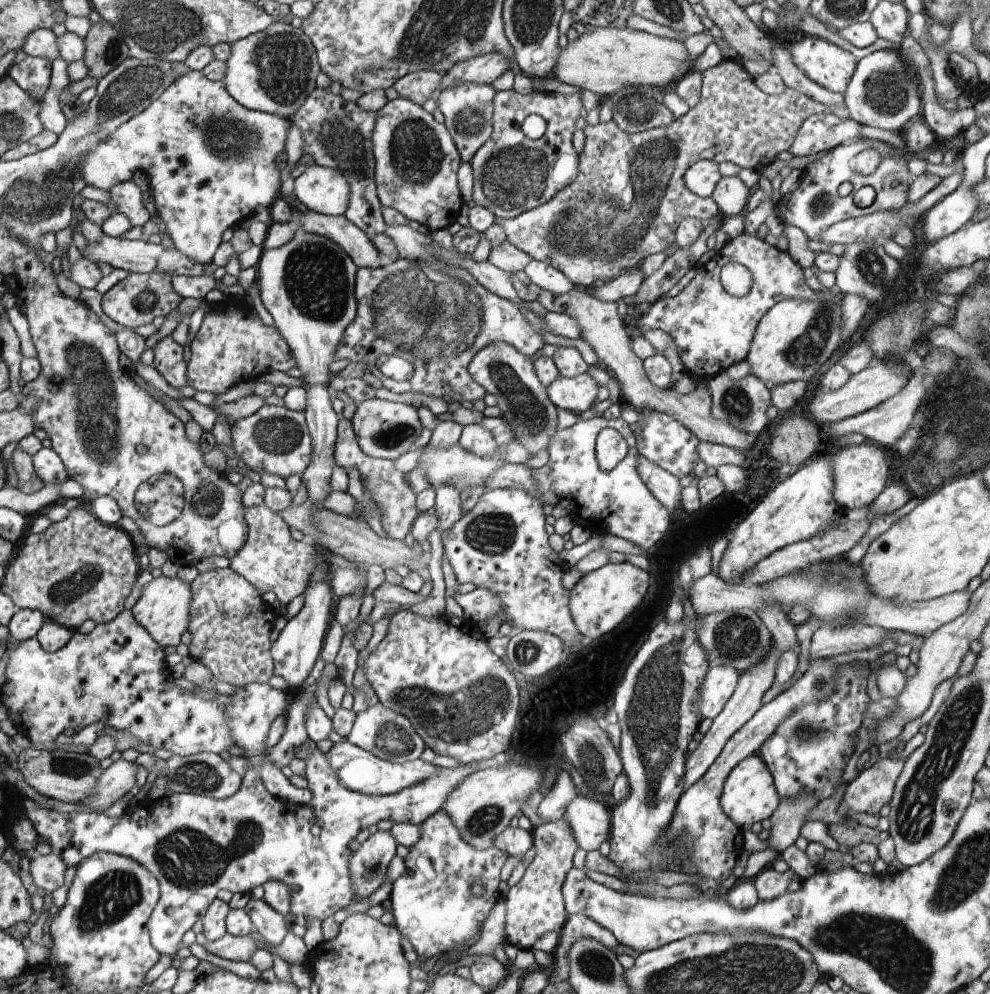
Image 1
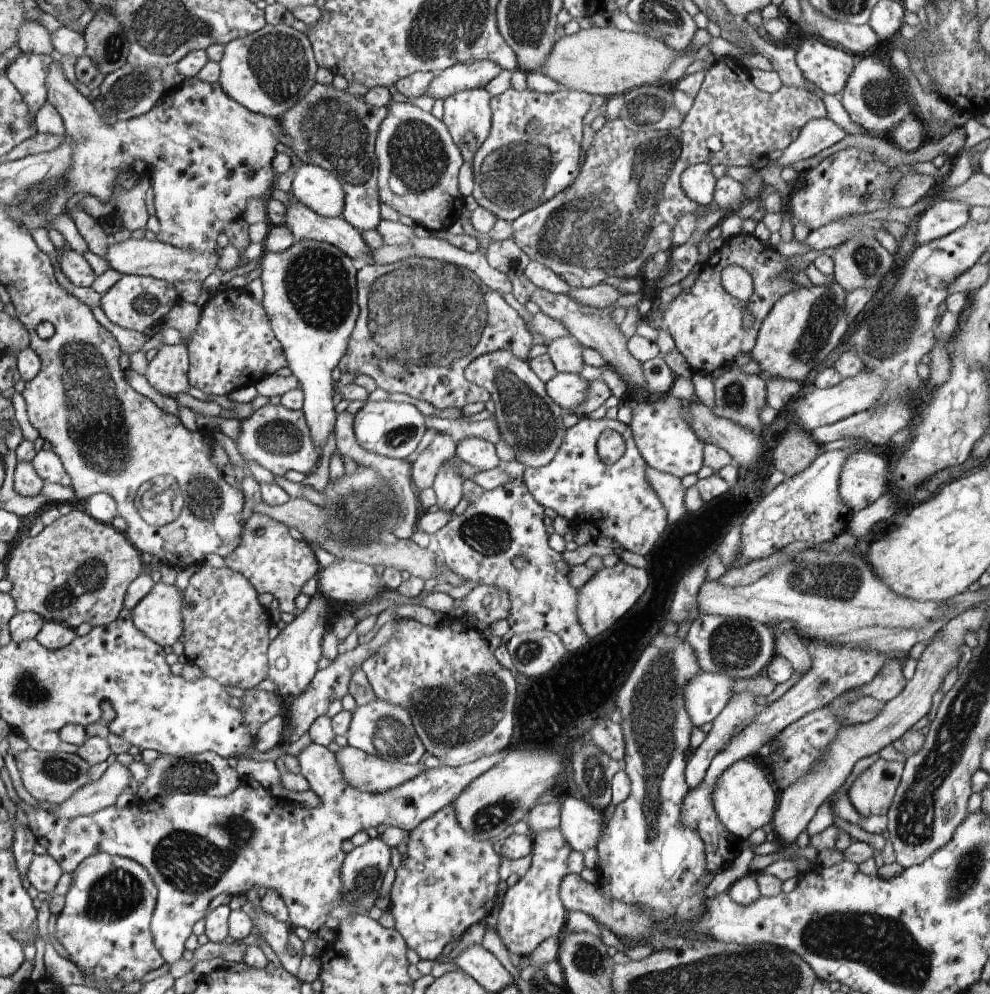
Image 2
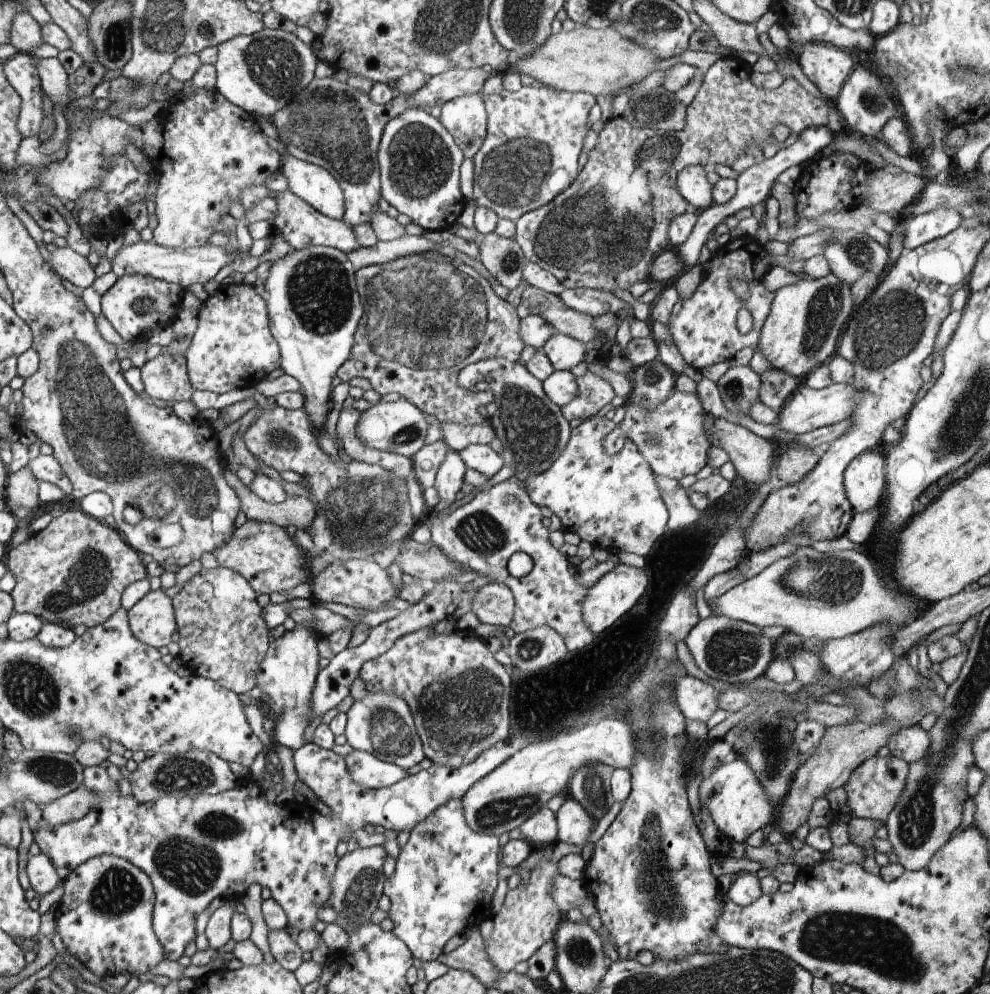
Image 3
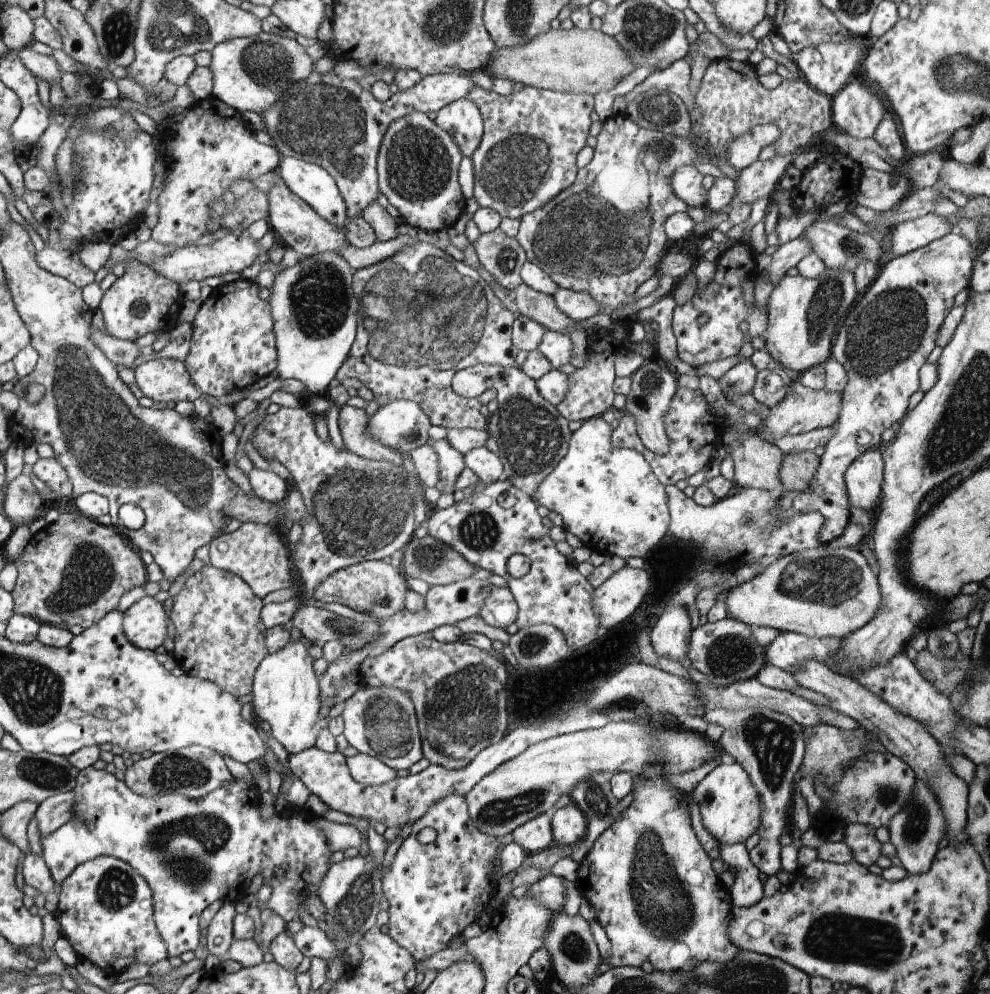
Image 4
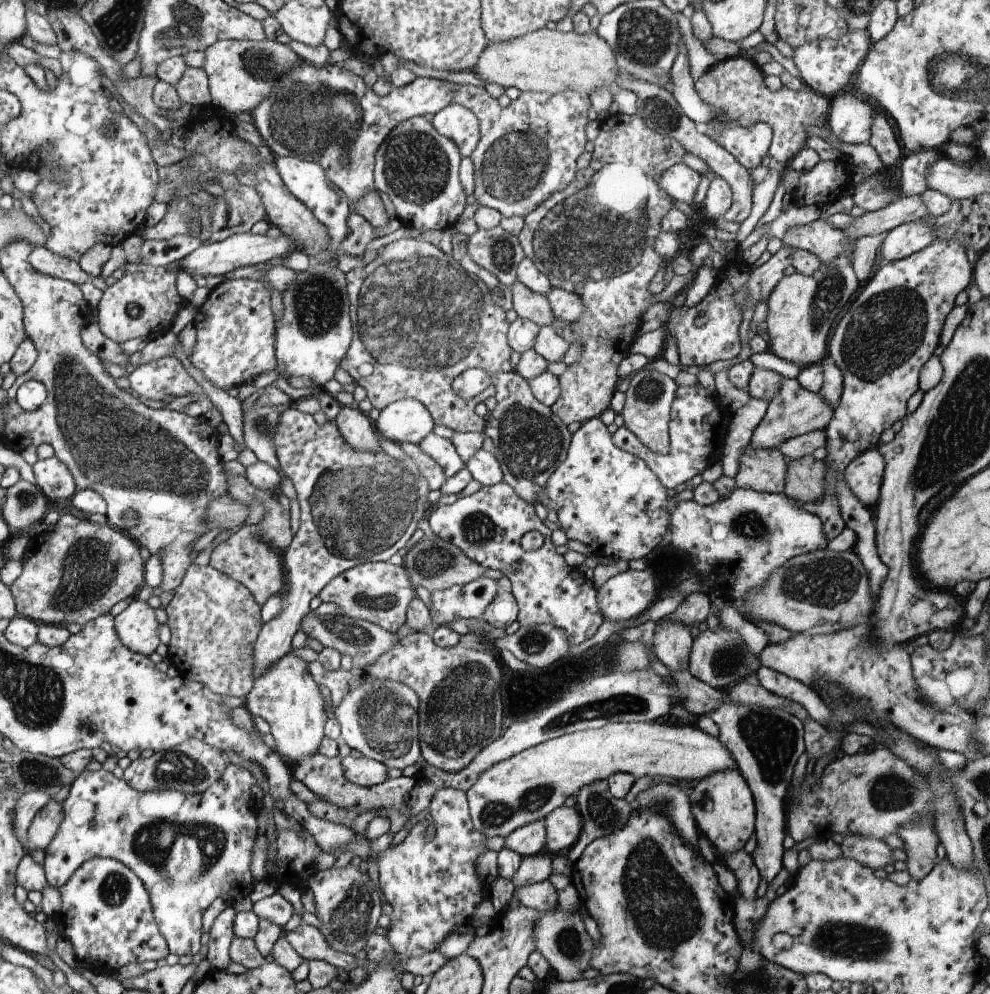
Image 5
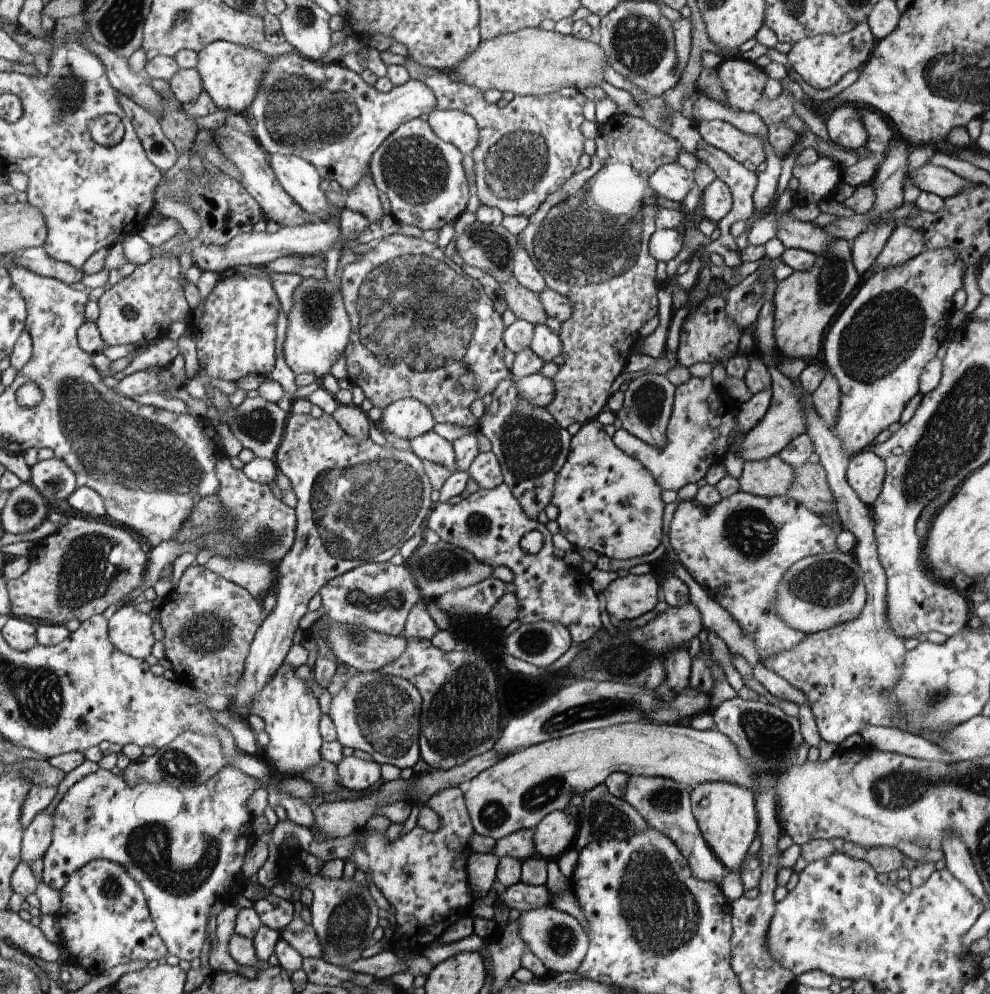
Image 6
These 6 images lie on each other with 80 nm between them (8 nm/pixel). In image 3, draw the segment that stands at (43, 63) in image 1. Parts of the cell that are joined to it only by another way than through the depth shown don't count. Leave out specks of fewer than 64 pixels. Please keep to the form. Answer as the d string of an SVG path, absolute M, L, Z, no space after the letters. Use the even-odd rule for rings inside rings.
M18 52L3 62L6 79L23 99L18 127L24 137L40 134L44 120L44 92L37 60L34 54Z

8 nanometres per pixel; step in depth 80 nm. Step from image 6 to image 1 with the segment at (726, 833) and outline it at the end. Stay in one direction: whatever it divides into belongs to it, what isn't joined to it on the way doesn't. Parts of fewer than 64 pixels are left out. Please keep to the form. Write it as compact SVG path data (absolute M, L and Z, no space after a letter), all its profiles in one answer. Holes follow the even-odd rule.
M760 754L747 756L730 771L719 800L725 816L742 832L751 829L756 822L762 823L763 820L770 819L782 802L778 797L772 773Z

